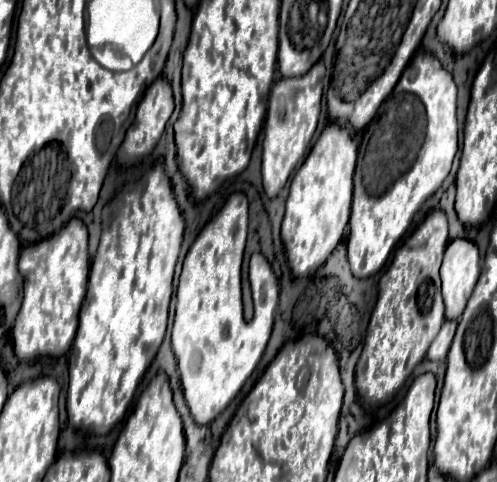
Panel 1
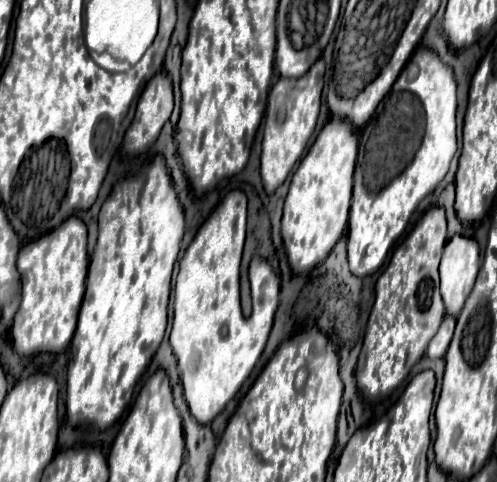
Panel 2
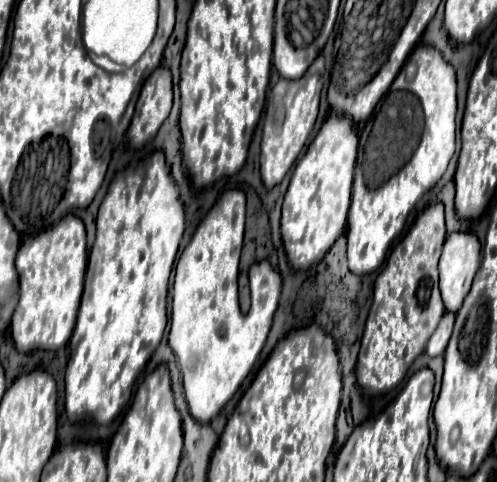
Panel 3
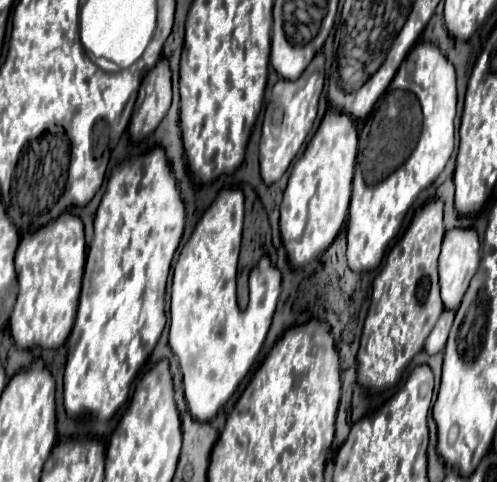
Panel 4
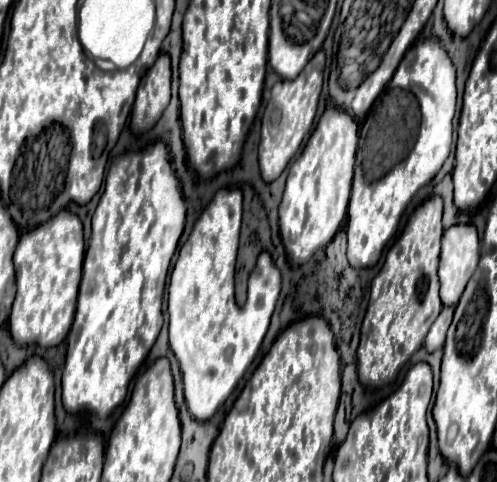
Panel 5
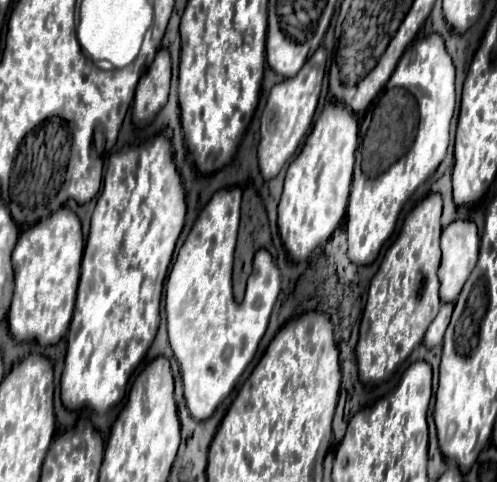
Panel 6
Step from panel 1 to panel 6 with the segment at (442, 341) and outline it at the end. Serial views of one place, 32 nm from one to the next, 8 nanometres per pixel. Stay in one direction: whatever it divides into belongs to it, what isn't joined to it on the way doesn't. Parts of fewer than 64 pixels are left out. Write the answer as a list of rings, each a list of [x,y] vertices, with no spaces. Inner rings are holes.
[[[442,304],[442,306],[440,306],[440,312],[438,312],[436,320],[430,324],[430,328],[428,328],[426,336],[424,336],[424,346],[426,346],[428,350],[434,348],[434,346],[438,346],[438,344],[442,344],[444,332],[446,332],[446,328],[448,328],[448,324],[450,324],[452,308],[454,308],[452,304]]]

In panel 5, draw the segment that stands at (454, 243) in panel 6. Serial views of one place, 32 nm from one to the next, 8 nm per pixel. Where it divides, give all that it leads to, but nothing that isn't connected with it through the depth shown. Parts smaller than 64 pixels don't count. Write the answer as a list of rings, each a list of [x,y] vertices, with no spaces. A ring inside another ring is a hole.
[[[456,224],[442,236],[440,254],[440,298],[444,306],[456,308],[468,280],[480,260],[480,240],[472,224]]]

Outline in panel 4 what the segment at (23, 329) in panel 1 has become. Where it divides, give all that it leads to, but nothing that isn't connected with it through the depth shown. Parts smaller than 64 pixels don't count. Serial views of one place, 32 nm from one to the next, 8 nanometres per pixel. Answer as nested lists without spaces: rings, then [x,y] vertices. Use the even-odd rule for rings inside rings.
[[[66,212],[60,220],[48,224],[48,228],[22,238],[16,252],[20,292],[10,318],[10,332],[18,348],[60,348],[68,340],[76,320],[84,264],[84,224],[74,214]]]

